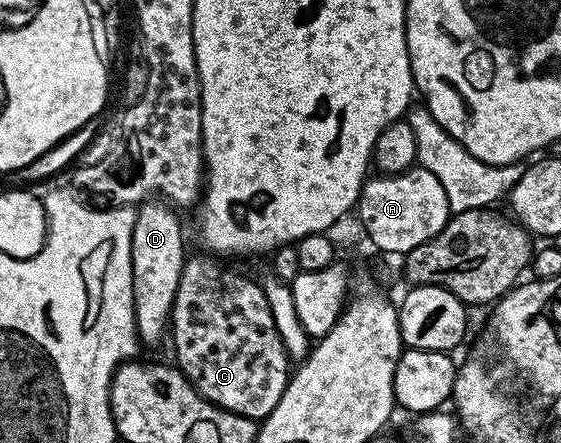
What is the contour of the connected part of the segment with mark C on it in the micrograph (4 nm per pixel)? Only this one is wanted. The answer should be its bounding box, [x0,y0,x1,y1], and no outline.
[169,255,293,422]

